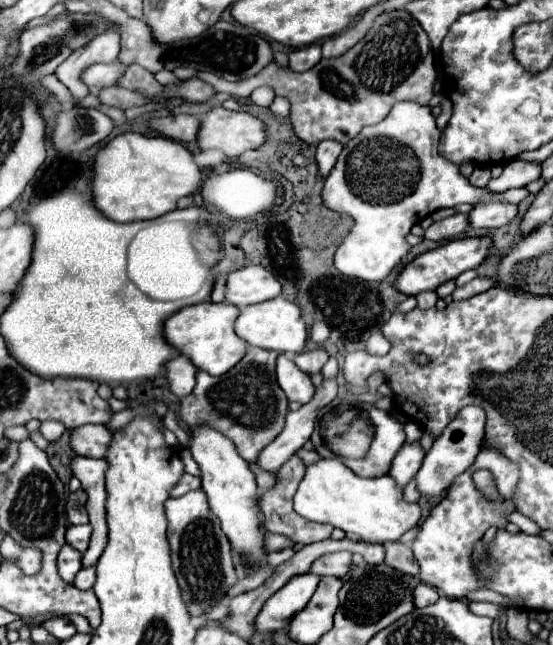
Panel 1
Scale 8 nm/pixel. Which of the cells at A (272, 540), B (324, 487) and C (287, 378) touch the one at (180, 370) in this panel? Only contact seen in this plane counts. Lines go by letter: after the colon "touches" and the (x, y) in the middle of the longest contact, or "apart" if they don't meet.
A: apart
B: apart
C: apart

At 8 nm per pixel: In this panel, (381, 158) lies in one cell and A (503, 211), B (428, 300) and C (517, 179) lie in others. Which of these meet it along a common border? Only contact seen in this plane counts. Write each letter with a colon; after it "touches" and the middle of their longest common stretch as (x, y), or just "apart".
A: touches (496, 201)
B: apart
C: touches (505, 190)

